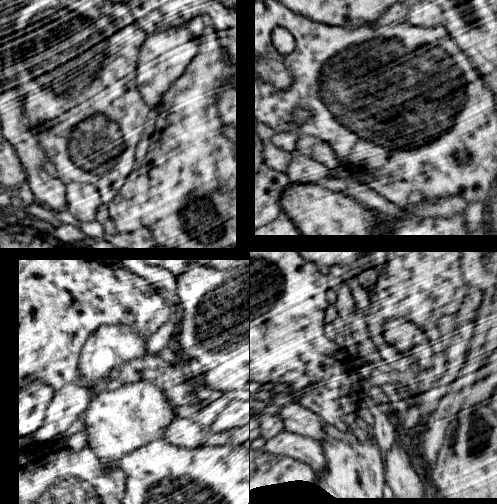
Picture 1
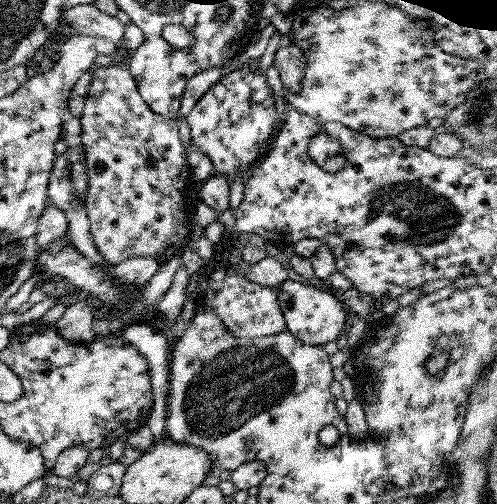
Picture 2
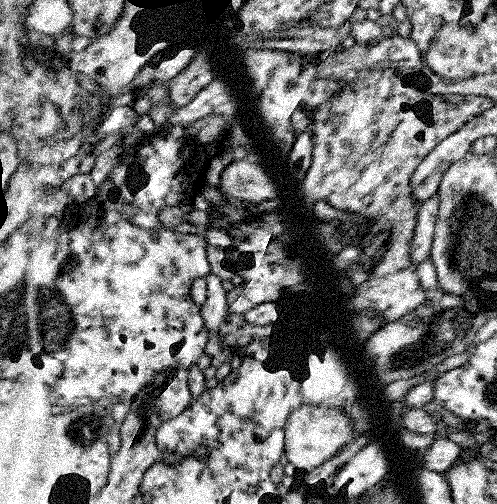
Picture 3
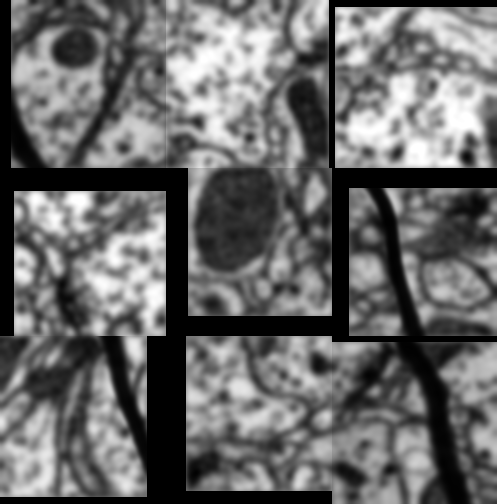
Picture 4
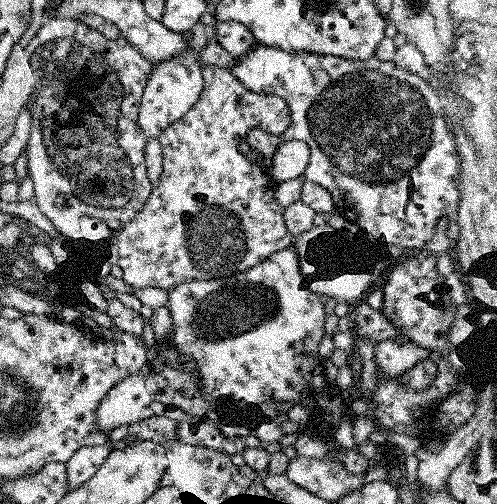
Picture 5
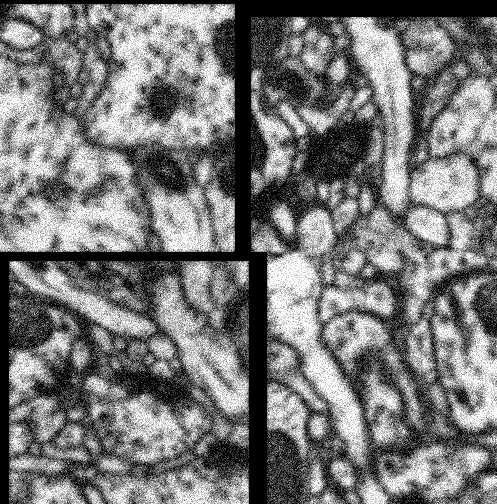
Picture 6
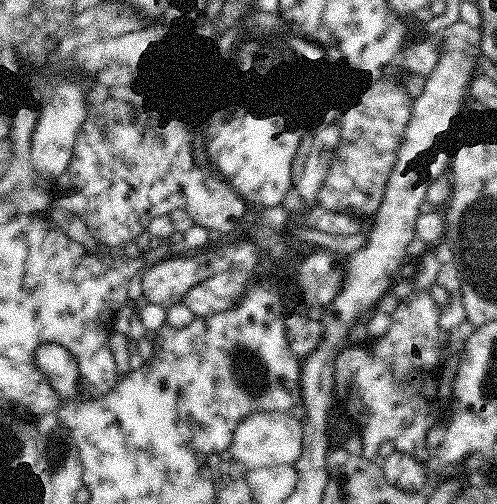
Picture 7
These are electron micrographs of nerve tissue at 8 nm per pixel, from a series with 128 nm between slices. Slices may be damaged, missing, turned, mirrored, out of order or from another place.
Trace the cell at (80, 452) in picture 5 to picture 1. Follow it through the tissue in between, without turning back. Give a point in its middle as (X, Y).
(65, 406)

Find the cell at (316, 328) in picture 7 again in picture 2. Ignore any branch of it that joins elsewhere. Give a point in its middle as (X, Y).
(79, 395)

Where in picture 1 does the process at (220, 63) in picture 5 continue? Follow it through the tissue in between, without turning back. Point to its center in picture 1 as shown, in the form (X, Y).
(164, 57)

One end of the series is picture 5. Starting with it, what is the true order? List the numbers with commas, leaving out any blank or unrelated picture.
5, 1, 2, 4, 7, 6, 3

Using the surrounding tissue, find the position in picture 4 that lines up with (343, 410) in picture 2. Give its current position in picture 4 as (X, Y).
(209, 5)

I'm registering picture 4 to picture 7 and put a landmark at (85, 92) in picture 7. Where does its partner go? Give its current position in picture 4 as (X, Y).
(444, 58)

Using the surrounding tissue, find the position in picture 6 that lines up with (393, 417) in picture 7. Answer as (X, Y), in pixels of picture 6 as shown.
(327, 172)

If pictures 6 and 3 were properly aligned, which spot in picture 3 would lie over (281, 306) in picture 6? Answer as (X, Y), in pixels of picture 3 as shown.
(462, 57)

